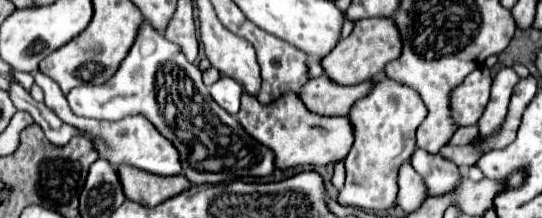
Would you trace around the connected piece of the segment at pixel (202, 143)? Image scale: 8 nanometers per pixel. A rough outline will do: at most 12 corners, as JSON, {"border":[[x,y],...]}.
{"border":[[142,25],[74,115],[146,117],[194,185],[268,177],[274,153],[210,97],[178,45]]}

